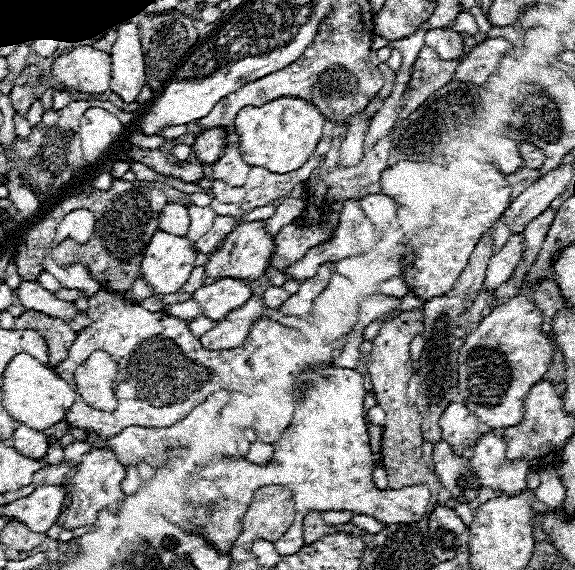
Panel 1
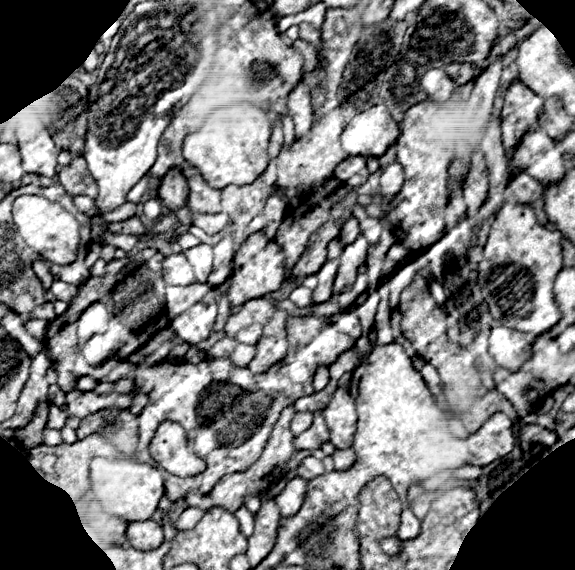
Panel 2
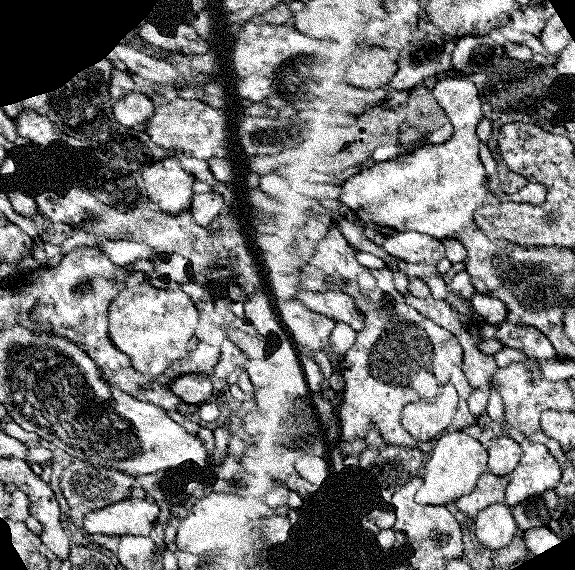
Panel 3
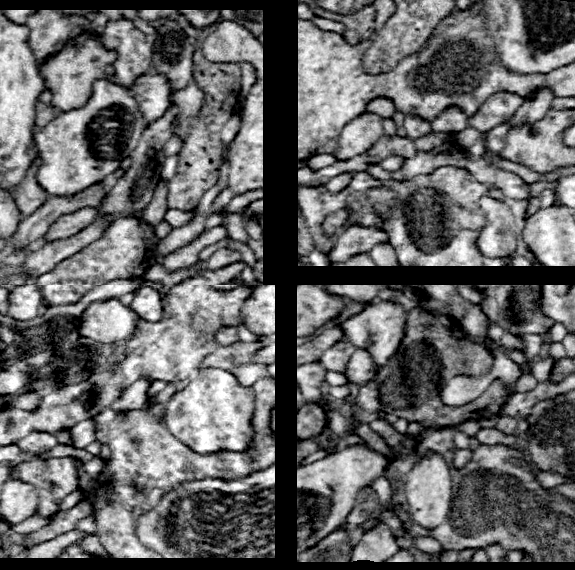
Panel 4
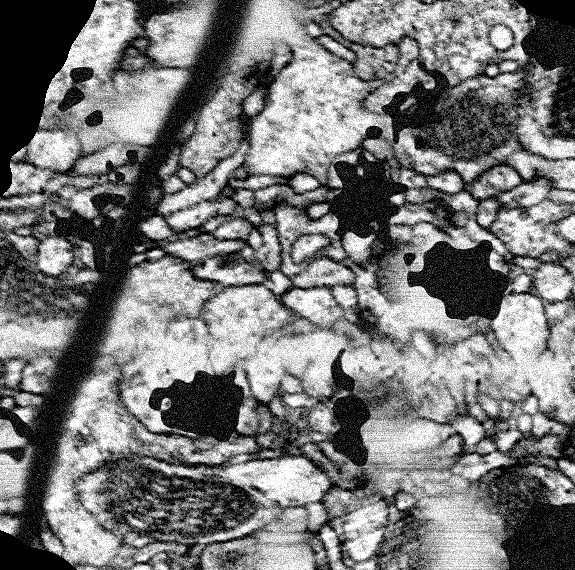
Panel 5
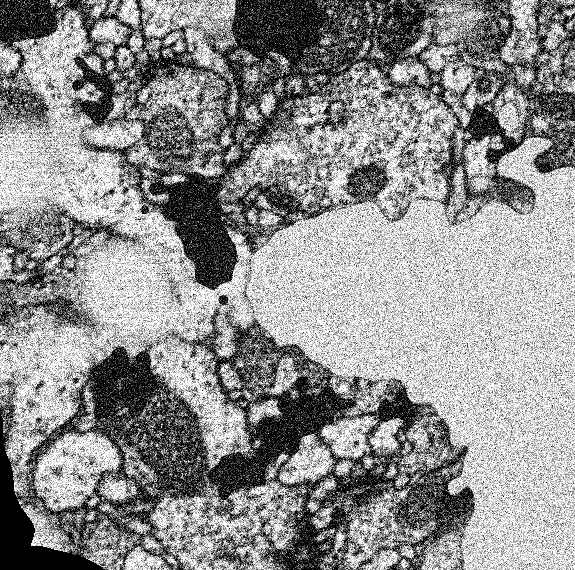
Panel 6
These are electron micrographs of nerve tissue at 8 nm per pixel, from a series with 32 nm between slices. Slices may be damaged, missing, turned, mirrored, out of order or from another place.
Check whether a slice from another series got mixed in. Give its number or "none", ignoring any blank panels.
6

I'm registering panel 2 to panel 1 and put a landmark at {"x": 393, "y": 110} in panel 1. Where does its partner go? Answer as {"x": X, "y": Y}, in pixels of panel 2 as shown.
{"x": 325, "y": 77}

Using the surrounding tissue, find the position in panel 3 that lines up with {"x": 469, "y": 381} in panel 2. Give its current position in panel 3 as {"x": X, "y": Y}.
{"x": 399, "y": 113}

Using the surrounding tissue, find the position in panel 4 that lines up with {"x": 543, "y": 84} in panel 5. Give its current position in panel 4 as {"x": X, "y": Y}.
{"x": 513, "y": 2}

